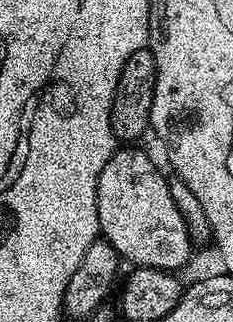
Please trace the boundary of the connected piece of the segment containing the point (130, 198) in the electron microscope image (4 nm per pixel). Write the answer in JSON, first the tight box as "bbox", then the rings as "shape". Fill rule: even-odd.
{"bbox":[97,146,193,273],"shape":[[[139,146],[116,147],[114,154],[109,158],[109,162],[105,162],[105,170],[101,170],[101,178],[97,178],[97,218],[99,219],[99,231],[102,239],[107,240],[124,261],[132,260],[130,263],[140,268],[160,268],[166,272],[178,273],[179,268],[186,266],[187,259],[190,258],[191,251],[193,251],[193,245],[187,233],[185,218],[181,218],[181,210],[177,210],[177,202],[173,202],[173,194],[169,194],[167,181],[168,177],[163,176],[162,170],[139,149]]]}

